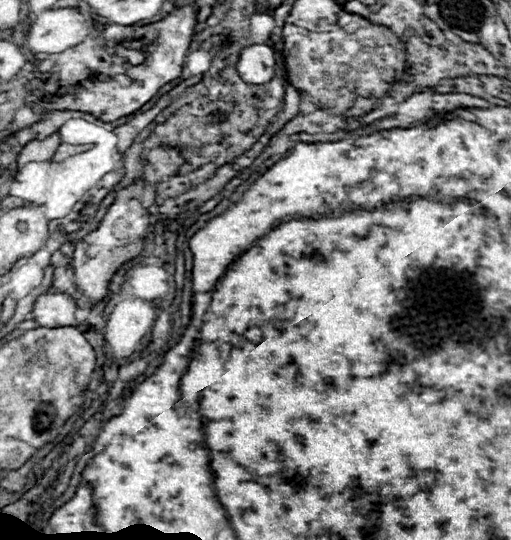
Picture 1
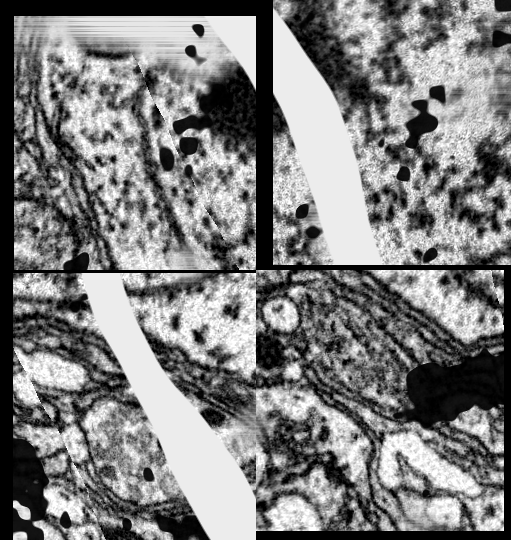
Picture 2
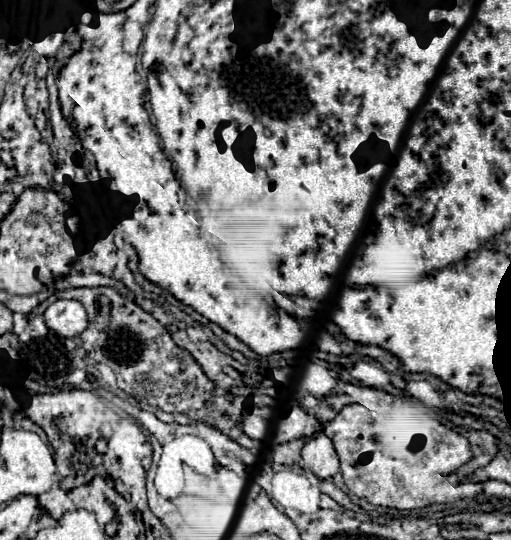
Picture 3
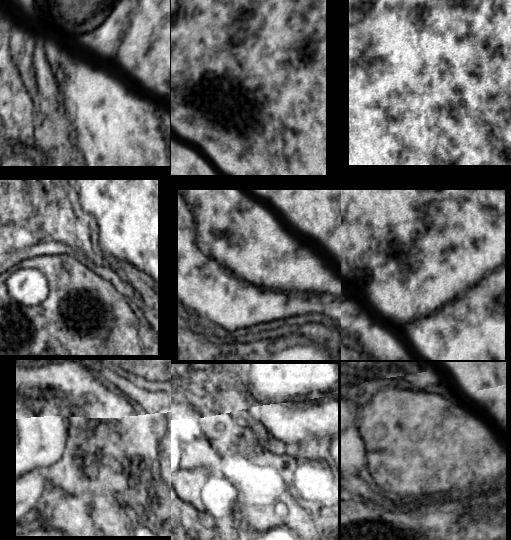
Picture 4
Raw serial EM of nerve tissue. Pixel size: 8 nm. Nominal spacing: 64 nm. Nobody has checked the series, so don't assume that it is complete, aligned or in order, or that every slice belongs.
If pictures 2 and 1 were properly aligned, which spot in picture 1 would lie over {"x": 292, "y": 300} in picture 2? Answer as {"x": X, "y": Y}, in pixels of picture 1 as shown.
{"x": 269, "y": 80}

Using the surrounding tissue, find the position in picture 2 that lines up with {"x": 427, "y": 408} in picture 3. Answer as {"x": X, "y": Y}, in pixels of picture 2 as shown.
{"x": 222, "y": 405}

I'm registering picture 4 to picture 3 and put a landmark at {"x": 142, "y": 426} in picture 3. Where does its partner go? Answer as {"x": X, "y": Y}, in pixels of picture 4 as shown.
{"x": 130, "y": 396}

